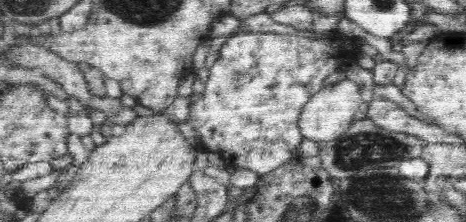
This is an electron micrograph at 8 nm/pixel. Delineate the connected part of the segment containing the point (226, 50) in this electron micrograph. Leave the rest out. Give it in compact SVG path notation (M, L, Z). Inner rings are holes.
M356 23L356 27L352 27L352 31L340 31L340 27L336 27L336 30L328 31L327 34L316 35L316 39L312 39L312 35L298 37L298 35L274 32L239 32L229 37L228 41L220 49L219 57L214 61L214 65L210 67L210 75L208 75L204 93L202 95L194 93L190 97L192 105L190 105L190 119L187 119L187 122L198 131L204 149L212 152L214 160L217 160L224 167L235 166L236 169L250 169L250 171L254 171L260 177L270 173L270 171L279 169L291 157L300 156L300 152L296 151L296 149L299 147L300 141L305 138L302 132L300 132L299 126L299 118L303 108L312 98L312 95L318 94L325 84L329 84L338 77L342 77L342 71L348 71L348 64L352 64L357 59L360 59L360 55L363 52L362 48L365 47L364 44L368 45L368 35L372 35L370 31L365 31L365 29L360 27L358 23Z

